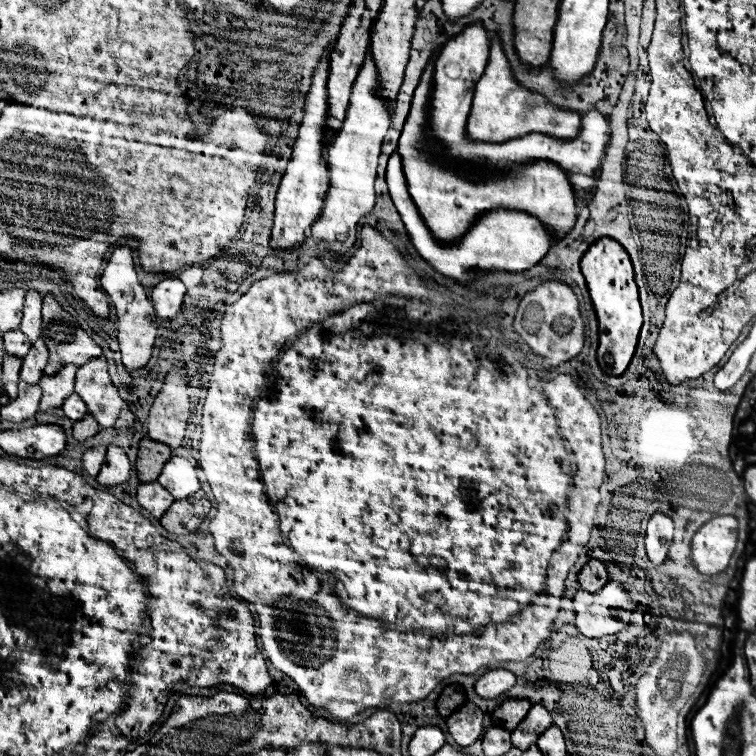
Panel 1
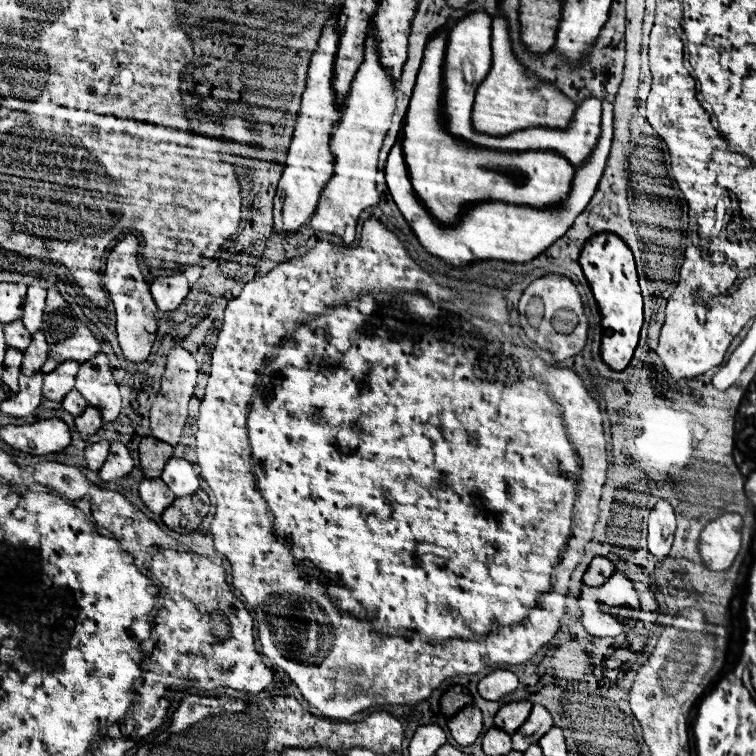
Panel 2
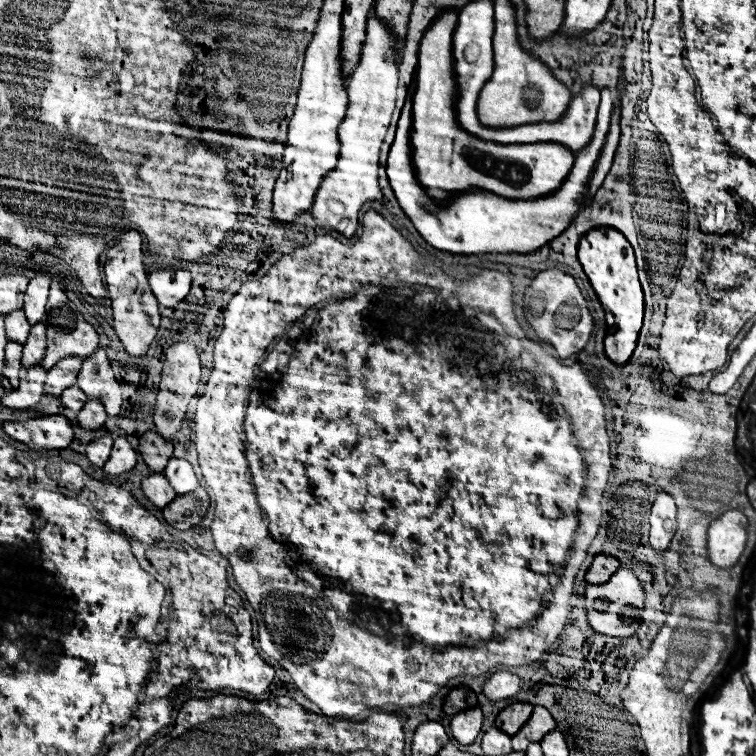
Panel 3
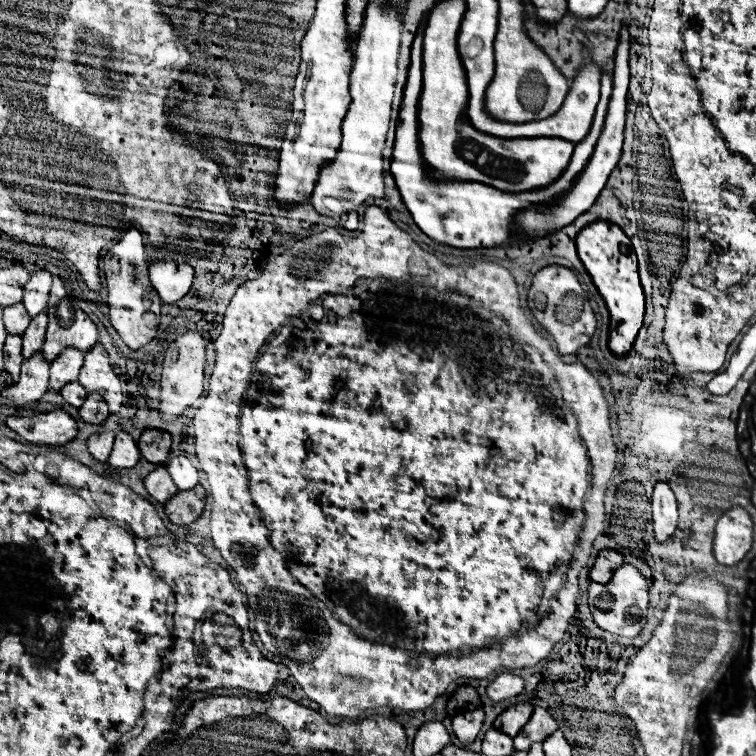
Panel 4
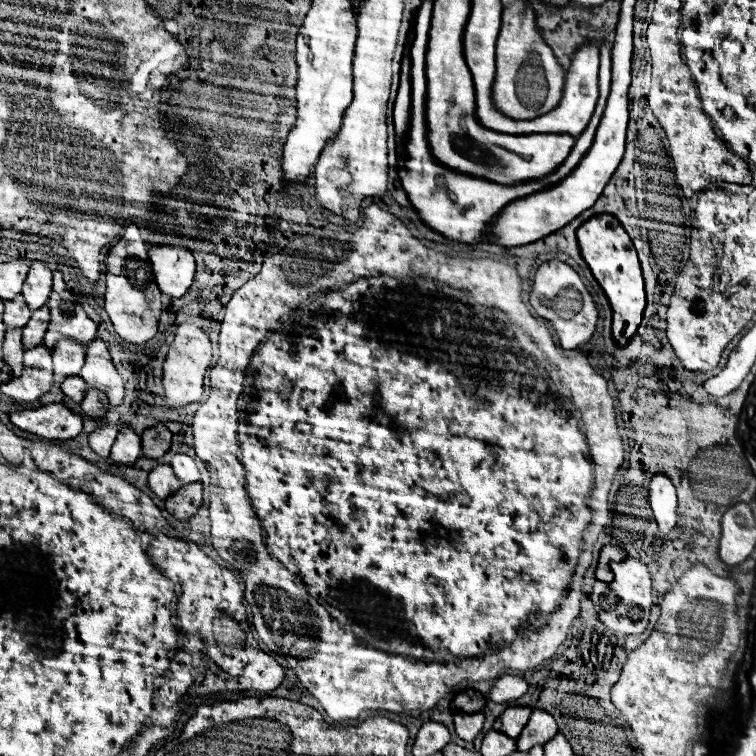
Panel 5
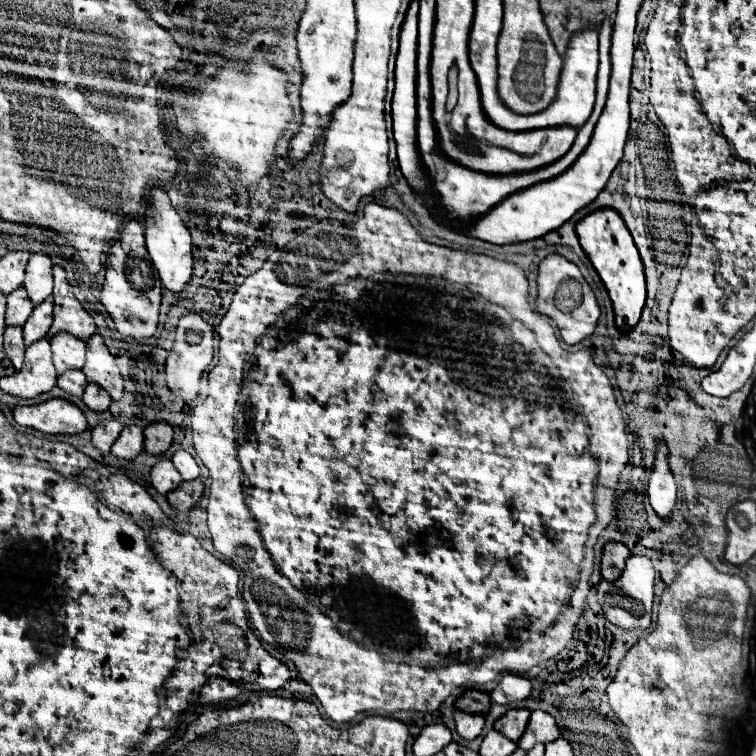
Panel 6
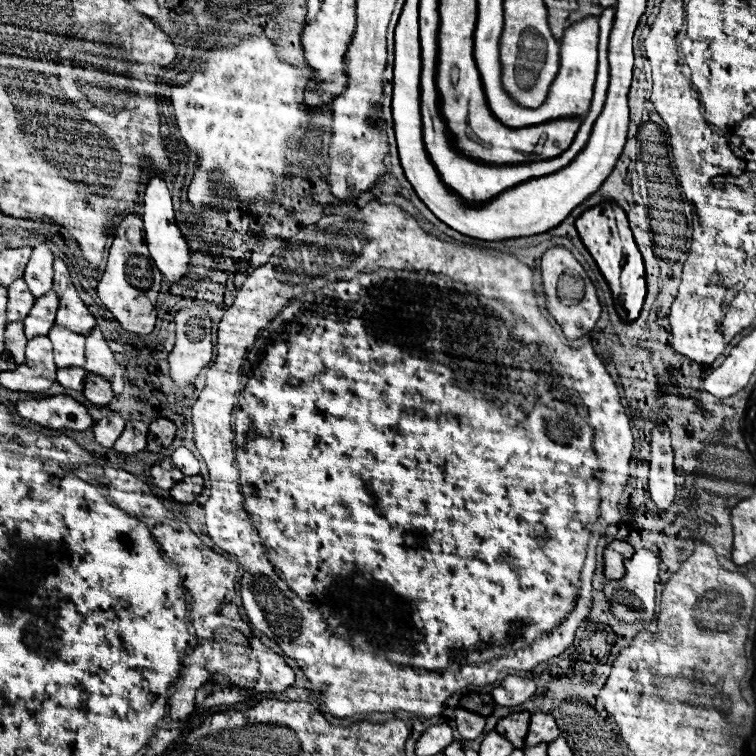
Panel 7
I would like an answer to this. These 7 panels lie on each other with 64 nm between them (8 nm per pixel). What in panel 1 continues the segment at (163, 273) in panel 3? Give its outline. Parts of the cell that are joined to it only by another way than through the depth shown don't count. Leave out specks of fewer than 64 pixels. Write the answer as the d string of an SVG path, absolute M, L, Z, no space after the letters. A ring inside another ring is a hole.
M166 278L162 282L158 282L152 290L150 290L150 298L154 302L156 308L156 316L158 318L174 318L182 306L182 298L186 294L186 286L180 278Z

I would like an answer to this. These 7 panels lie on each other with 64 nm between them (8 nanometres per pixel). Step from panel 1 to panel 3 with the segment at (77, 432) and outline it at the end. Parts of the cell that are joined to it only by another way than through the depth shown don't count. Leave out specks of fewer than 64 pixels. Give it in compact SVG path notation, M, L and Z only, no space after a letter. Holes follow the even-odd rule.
M88 398L88 402L84 404L82 412L78 412L78 426L86 428L86 430L96 430L106 422L106 410L104 404L98 398Z

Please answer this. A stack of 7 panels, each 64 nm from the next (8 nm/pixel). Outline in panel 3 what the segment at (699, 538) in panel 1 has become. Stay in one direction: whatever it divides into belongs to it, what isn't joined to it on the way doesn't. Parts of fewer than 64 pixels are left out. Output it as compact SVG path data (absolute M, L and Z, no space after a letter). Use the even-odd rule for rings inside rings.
M728 510L708 528L708 556L718 568L732 568L748 540L748 518L740 510Z

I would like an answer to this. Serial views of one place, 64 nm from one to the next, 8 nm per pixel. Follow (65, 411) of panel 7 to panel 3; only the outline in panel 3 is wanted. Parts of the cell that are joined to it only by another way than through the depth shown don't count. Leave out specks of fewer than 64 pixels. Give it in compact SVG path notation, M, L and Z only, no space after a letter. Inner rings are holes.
M52 414L26 422L4 422L4 432L32 450L66 448L74 440L74 426L66 416Z

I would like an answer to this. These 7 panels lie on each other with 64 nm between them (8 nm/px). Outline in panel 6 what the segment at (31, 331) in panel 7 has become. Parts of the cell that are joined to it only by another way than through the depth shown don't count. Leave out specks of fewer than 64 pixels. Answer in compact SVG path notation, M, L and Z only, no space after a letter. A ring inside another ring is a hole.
M48 296L48 300L34 306L30 318L22 326L26 344L32 344L34 340L40 340L48 334L50 324L52 324L52 314L54 314L54 298L52 296Z

